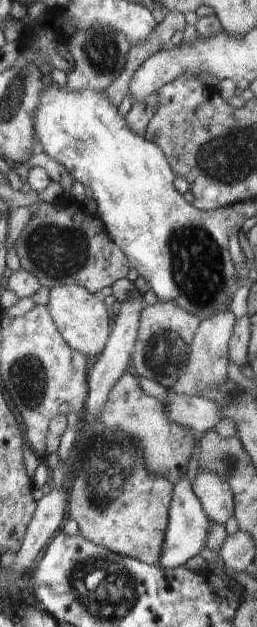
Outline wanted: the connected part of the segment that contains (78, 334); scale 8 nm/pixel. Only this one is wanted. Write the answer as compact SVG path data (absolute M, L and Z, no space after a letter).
M77 284L55 286L49 289L49 314L53 322L59 328L60 334L68 342L72 350L80 351L89 357L99 356L103 348L107 348L107 336L109 335L109 316L107 308L103 306L98 296L93 296L85 286Z

